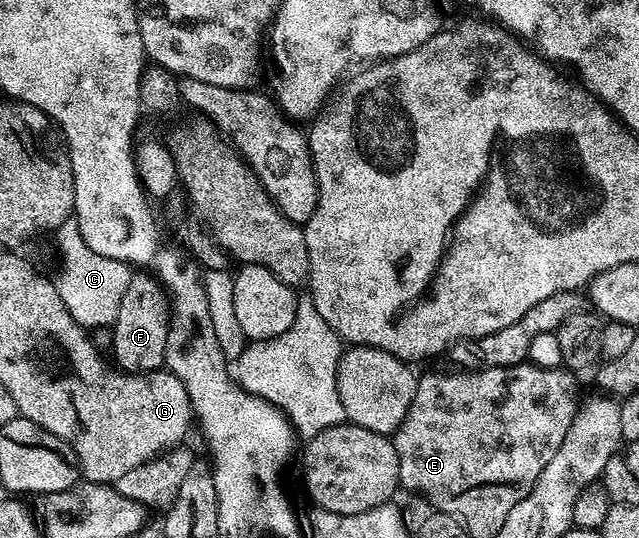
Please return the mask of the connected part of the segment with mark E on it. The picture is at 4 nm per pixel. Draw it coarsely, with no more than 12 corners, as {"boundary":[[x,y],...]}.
{"boundary":[[566,368],[427,374],[399,484],[524,498],[581,405]]}

